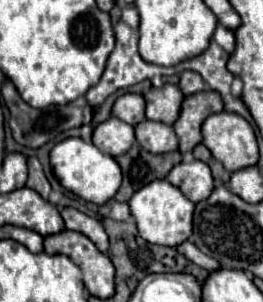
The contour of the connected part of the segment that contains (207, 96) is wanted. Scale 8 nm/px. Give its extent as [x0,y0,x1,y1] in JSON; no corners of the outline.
[174,89,224,153]

